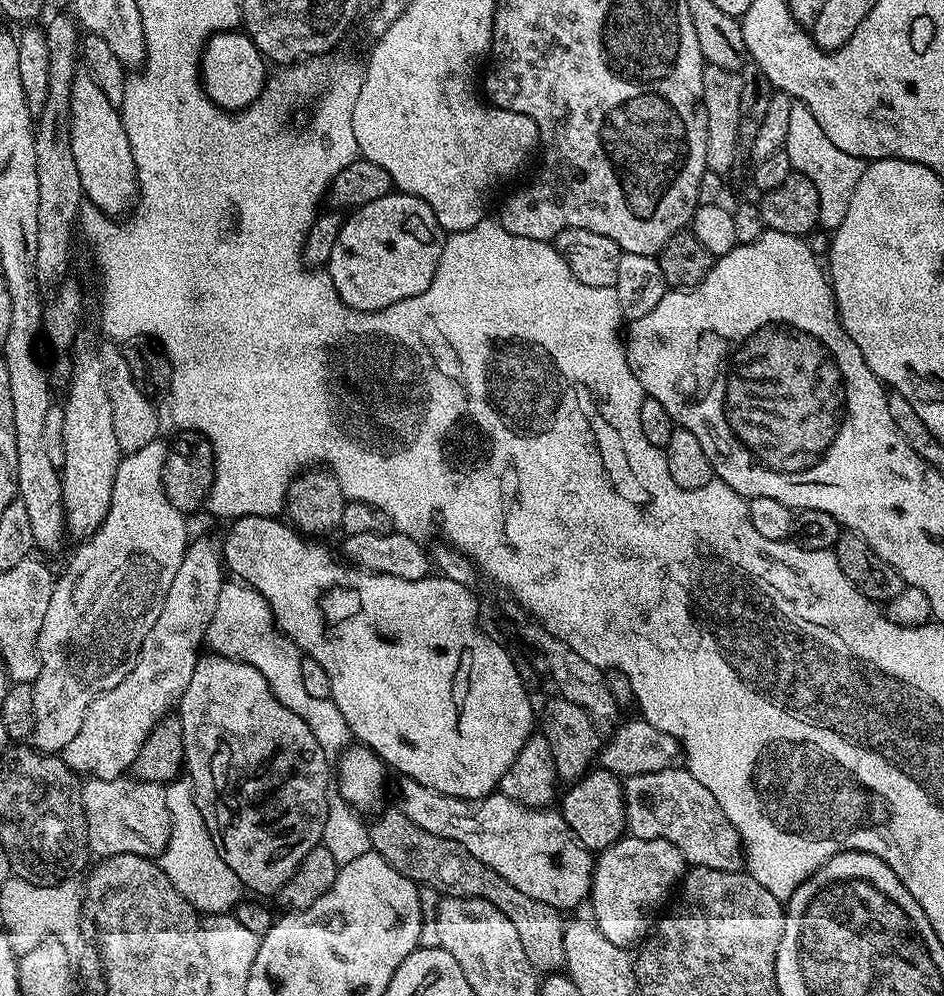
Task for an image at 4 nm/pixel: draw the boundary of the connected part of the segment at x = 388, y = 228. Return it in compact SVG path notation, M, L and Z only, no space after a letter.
M394 190L345 219L326 271L346 306L377 312L432 287L445 239L445 230L429 204L422 202L422 198Z

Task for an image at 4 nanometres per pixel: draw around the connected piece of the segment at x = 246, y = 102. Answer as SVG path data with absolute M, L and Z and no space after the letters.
M243 30L217 32L204 45L204 53L200 56L200 79L204 86L204 93L218 108L225 110L248 108L264 93L265 83L270 76L267 67L269 68L269 65L266 63L265 56L260 52L258 46L254 46L254 42L249 38L247 32Z

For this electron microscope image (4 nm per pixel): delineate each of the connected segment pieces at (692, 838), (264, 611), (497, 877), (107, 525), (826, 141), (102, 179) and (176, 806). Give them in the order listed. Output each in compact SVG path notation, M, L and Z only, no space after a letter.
M684 766L627 777L624 785L624 823L637 841L670 842L689 865L714 870L741 871L745 863L744 845L738 830L728 821L722 806Z
M249 591L248 596L236 600L236 608L227 608L223 603L214 606L214 618L208 627L206 644L215 655L231 660L241 660L257 668L272 687L272 692L288 710L294 710L318 738L318 746L329 754L339 754L349 747L350 733L342 710L331 698L310 698L306 686L302 686L302 653L287 636L281 634L272 619L272 611L260 592Z
M392 808L386 812L381 811L374 822L369 825L371 834L371 844L373 851L379 853L388 865L394 866L404 877L408 877L417 884L425 886L436 886L440 884L446 888L446 892L454 896L463 896L465 899L470 897L482 897L494 906L498 906L510 922L514 922L514 930L518 930L518 939L522 941L522 950L526 950L526 958L530 958L533 968L540 974L552 974L564 968L564 925L565 917L561 911L546 903L530 897L528 894L518 890L516 886L502 878L500 874L495 874L494 870L486 866L485 863L478 861L473 855L469 854L465 847L452 839L438 838L437 835L430 834L429 831L422 830L420 826L411 822L398 808Z
M157 438L150 442L150 446L142 446L142 450L121 455L118 474L114 478L114 490L112 491L112 501L110 510L106 518L100 523L100 529L92 533L83 541L84 544L72 556L72 565L64 572L64 577L57 579L52 586L50 594L50 607L46 609L46 618L42 618L42 630L39 638L36 639L36 651L40 653L40 673L38 678L31 684L34 696L34 710L36 711L36 724L32 727L30 737L31 747L38 752L49 754L63 753L66 746L82 730L82 718L86 718L86 710L90 702L99 692L110 690L130 674L130 670L136 664L136 655L140 652L142 642L146 638L146 630L154 626L154 618L158 618L158 610L162 610L162 602L166 598L166 590L170 590L170 582L174 582L174 574L178 574L178 566L182 566L184 551L188 549L190 535L188 533L188 521L185 513L178 511L166 498L166 490L162 482L162 470L164 469L164 459L170 451L169 445L163 444L163 439Z
M793 103L790 110L790 126L786 130L786 142L782 149L790 158L793 172L800 172L810 182L814 182L814 190L818 190L818 218L821 229L835 230L842 226L842 218L846 218L846 210L850 210L850 198L854 194L854 186L862 178L866 167L865 161L846 154L846 150L838 150L826 134L822 134L822 126L818 126L818 118L810 114L807 104Z
M77 71L72 80L70 114L70 150L74 154L78 178L82 178L82 190L87 201L113 218L131 213L138 193L130 138L126 138L126 126L122 126L117 105L112 104L102 90L98 90L94 78L90 78L87 71Z
M177 778L167 785L164 789L166 794L166 810L170 810L170 822L172 823L172 833L170 842L164 847L163 852L158 857L158 863L161 870L174 882L174 890L190 902L197 913L200 914L228 914L235 909L236 905L241 903L242 885L238 874L226 866L222 854L214 846L210 830L206 830L206 822L196 805L196 795L192 789L192 782L187 778Z

